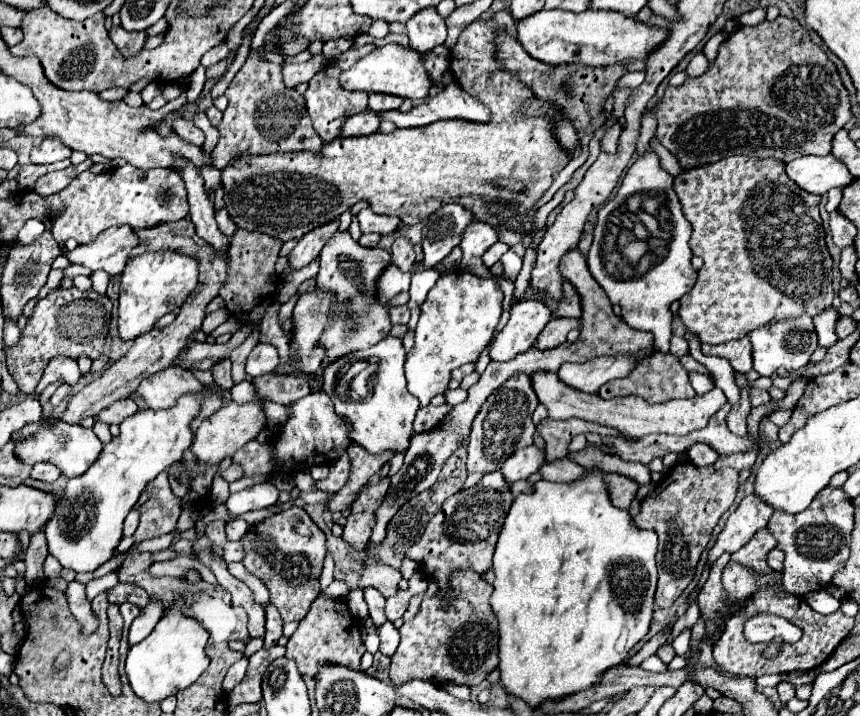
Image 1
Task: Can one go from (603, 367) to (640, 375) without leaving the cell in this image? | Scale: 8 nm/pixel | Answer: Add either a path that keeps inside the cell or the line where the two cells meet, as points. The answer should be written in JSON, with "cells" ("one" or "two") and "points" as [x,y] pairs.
{"cells":"two","points":[[598,393],[599,388],[603,384],[628,376],[638,361]]}

